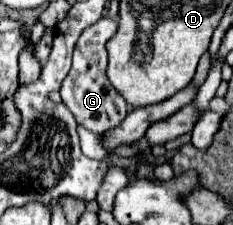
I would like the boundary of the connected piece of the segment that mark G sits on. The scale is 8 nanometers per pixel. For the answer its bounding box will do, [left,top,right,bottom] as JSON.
[60,18,128,134]

